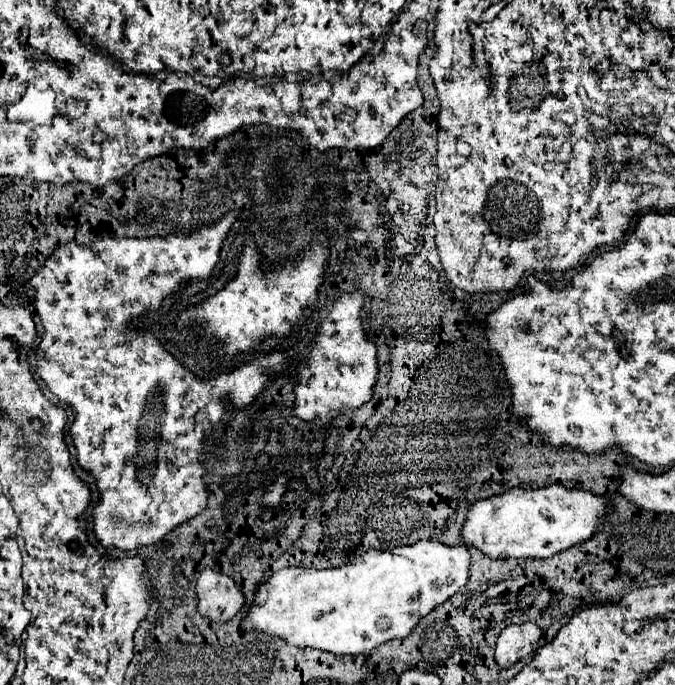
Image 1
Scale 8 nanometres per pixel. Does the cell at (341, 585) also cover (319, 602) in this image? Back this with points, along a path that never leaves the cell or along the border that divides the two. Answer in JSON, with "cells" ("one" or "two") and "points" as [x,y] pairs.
{"cells":"one","points":[[332,595]]}

